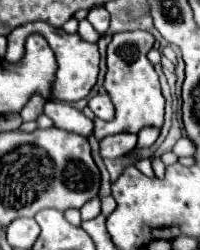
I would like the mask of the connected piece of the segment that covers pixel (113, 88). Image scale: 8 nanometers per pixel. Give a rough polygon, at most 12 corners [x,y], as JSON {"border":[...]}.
{"border":[[119,32],[107,46],[111,122],[97,140],[163,126],[165,98],[147,60],[149,32]]}

